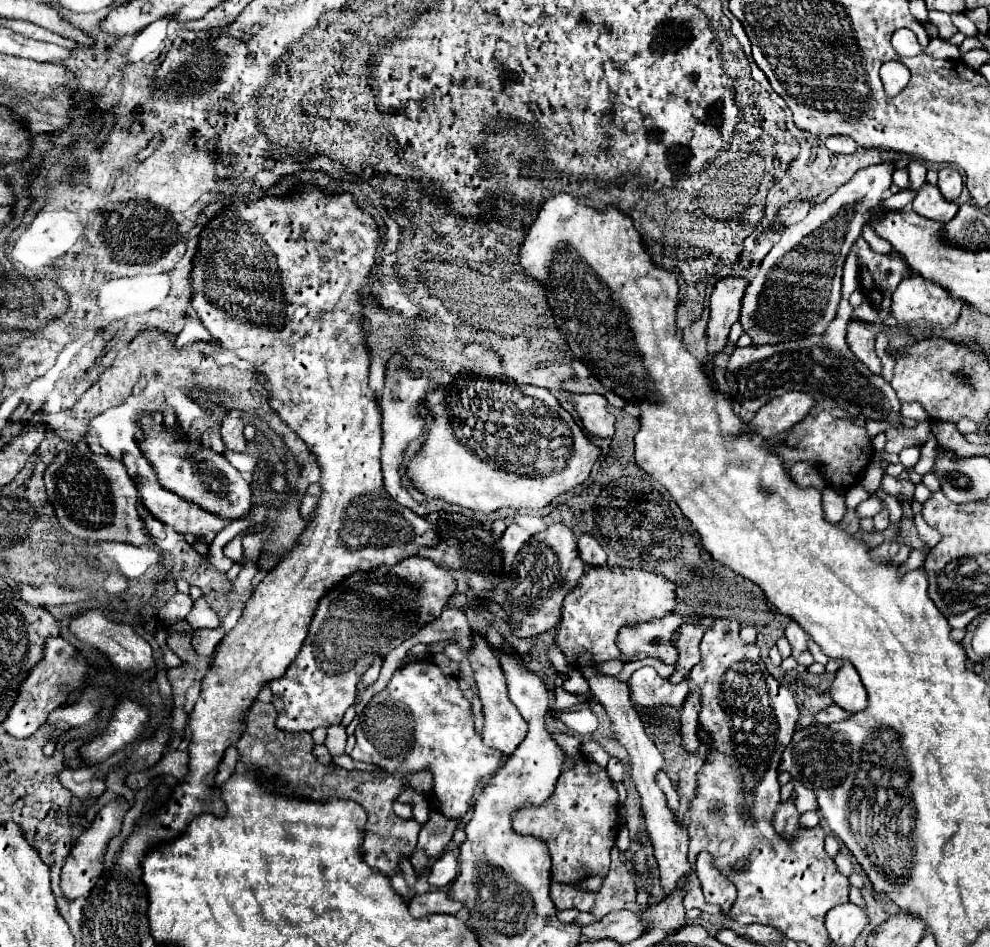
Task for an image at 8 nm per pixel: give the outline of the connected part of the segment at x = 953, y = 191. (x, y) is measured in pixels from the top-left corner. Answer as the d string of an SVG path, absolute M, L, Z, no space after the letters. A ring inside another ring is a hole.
M953 167L941 169L941 171L939 171L937 187L939 187L939 191L943 193L945 199L955 201L955 199L959 197L959 193L961 193L961 187L963 187L963 185L961 185L961 175L959 175L959 171L953 169Z

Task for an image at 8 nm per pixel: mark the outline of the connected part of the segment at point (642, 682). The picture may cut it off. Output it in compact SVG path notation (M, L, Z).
M651 666L637 669L627 681L627 685L631 703L641 709L655 709L663 705L681 709L689 693L689 679L673 685L667 679L659 677Z

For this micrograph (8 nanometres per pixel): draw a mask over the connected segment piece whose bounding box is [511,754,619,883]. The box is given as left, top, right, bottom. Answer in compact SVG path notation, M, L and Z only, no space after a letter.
M579 754L573 765L561 772L555 793L545 805L525 805L511 817L517 835L531 835L547 841L555 883L575 883L587 877L605 877L609 871L609 853L619 831L617 791L603 767Z

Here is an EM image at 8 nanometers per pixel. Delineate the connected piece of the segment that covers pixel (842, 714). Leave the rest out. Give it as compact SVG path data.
M829 705L827 709L823 709L821 713L817 713L817 723L823 723L823 725L829 725L829 723L835 723L835 721L843 721L847 719L849 713L845 709L839 709L839 705Z

